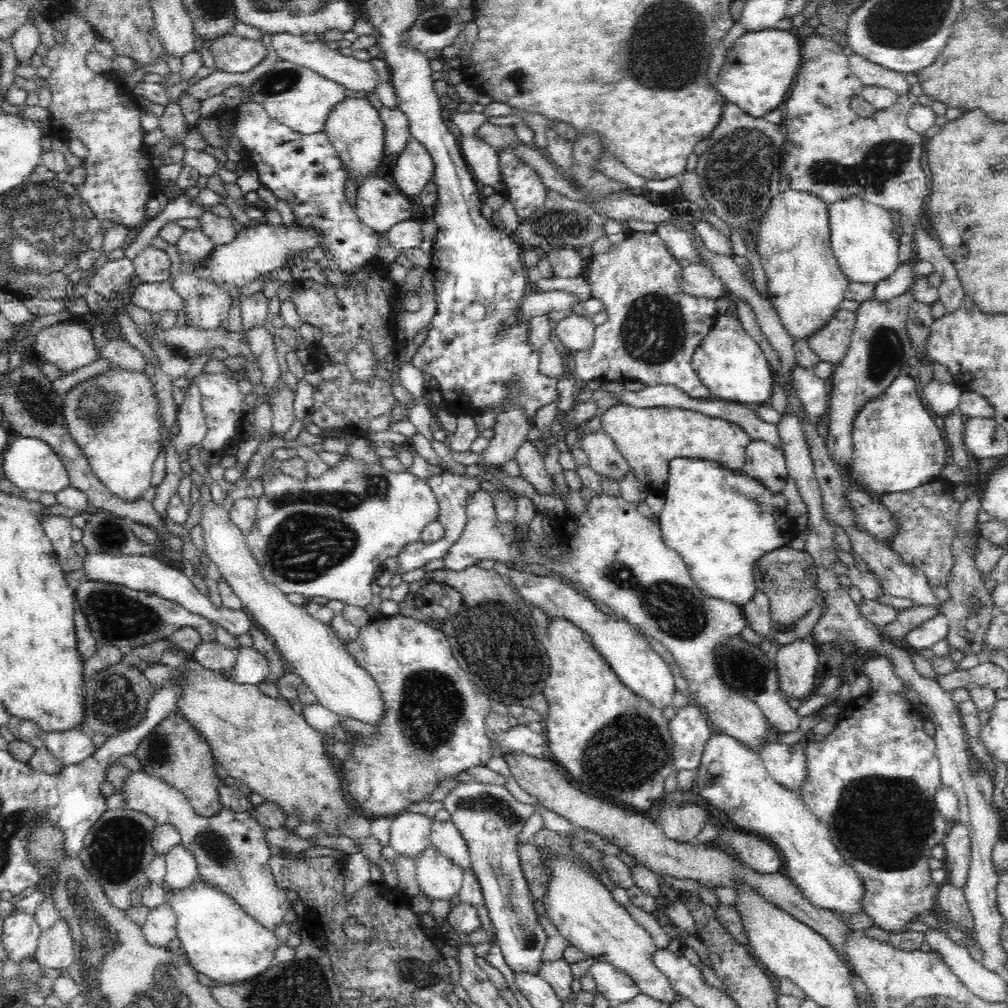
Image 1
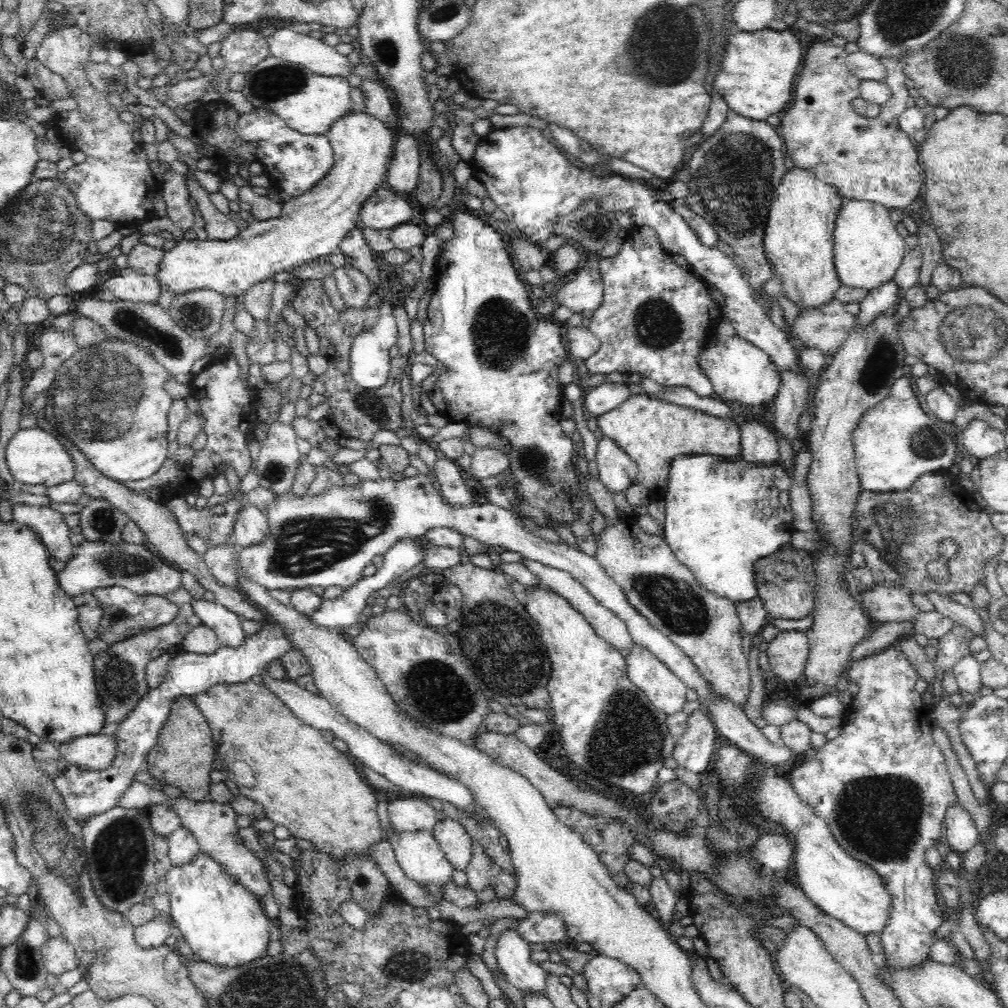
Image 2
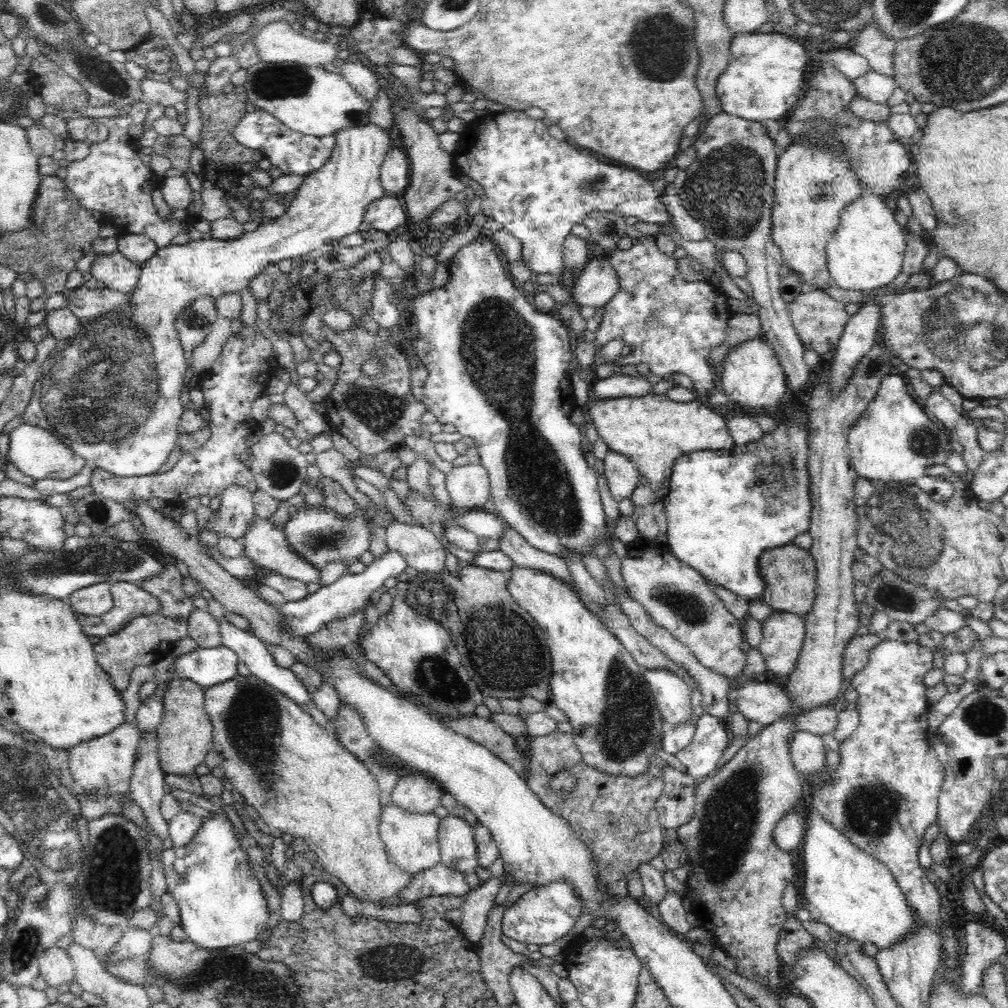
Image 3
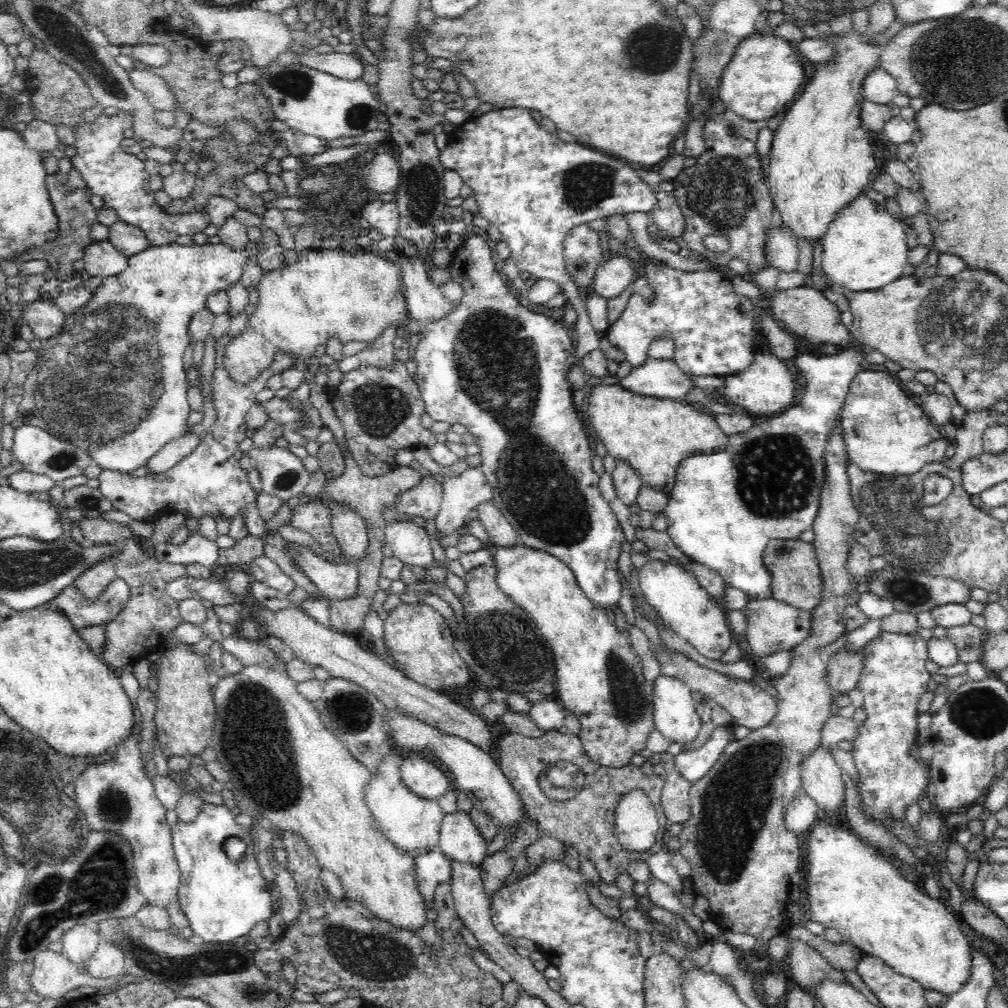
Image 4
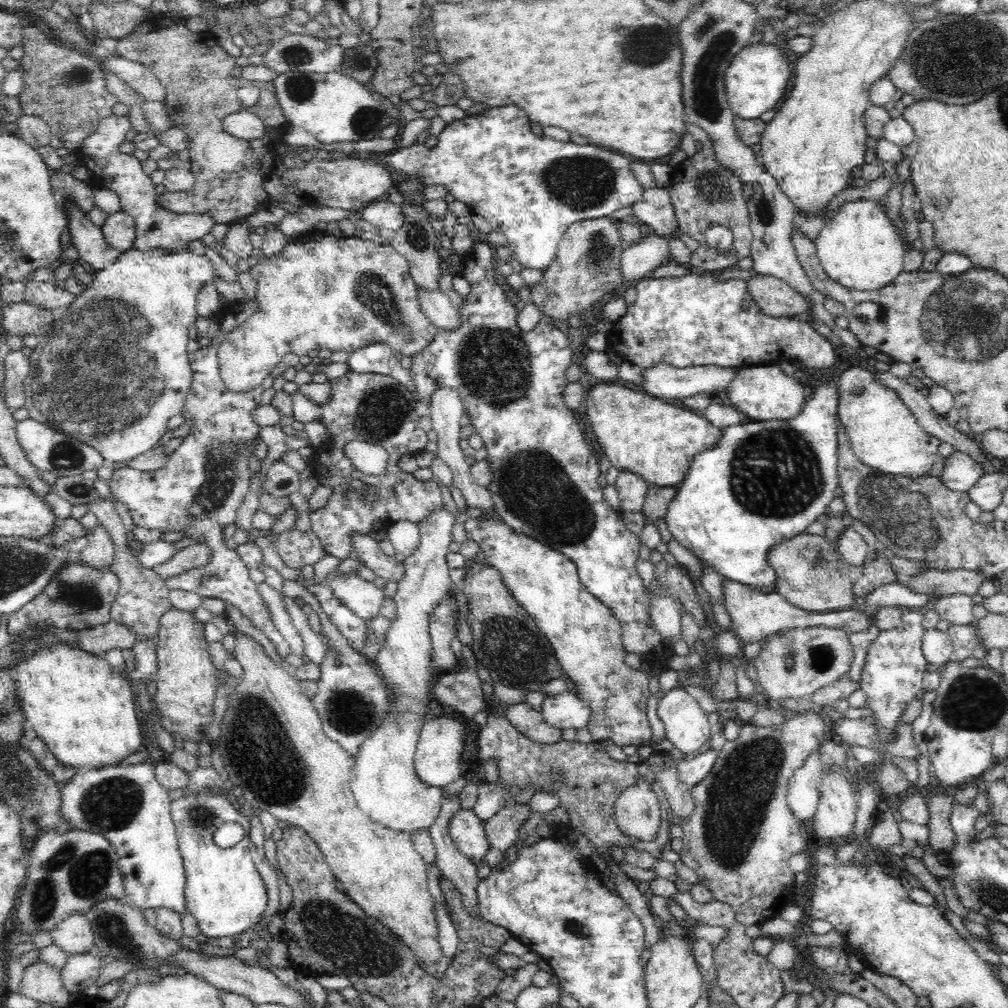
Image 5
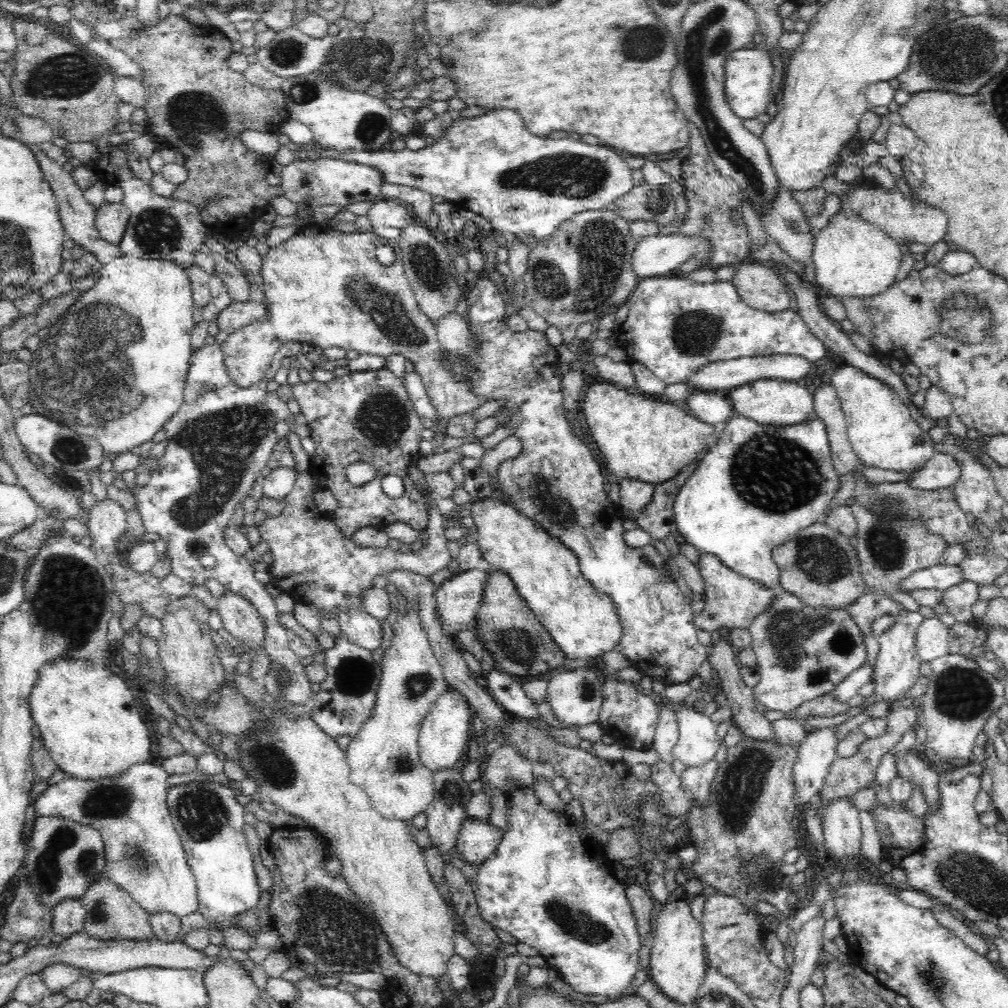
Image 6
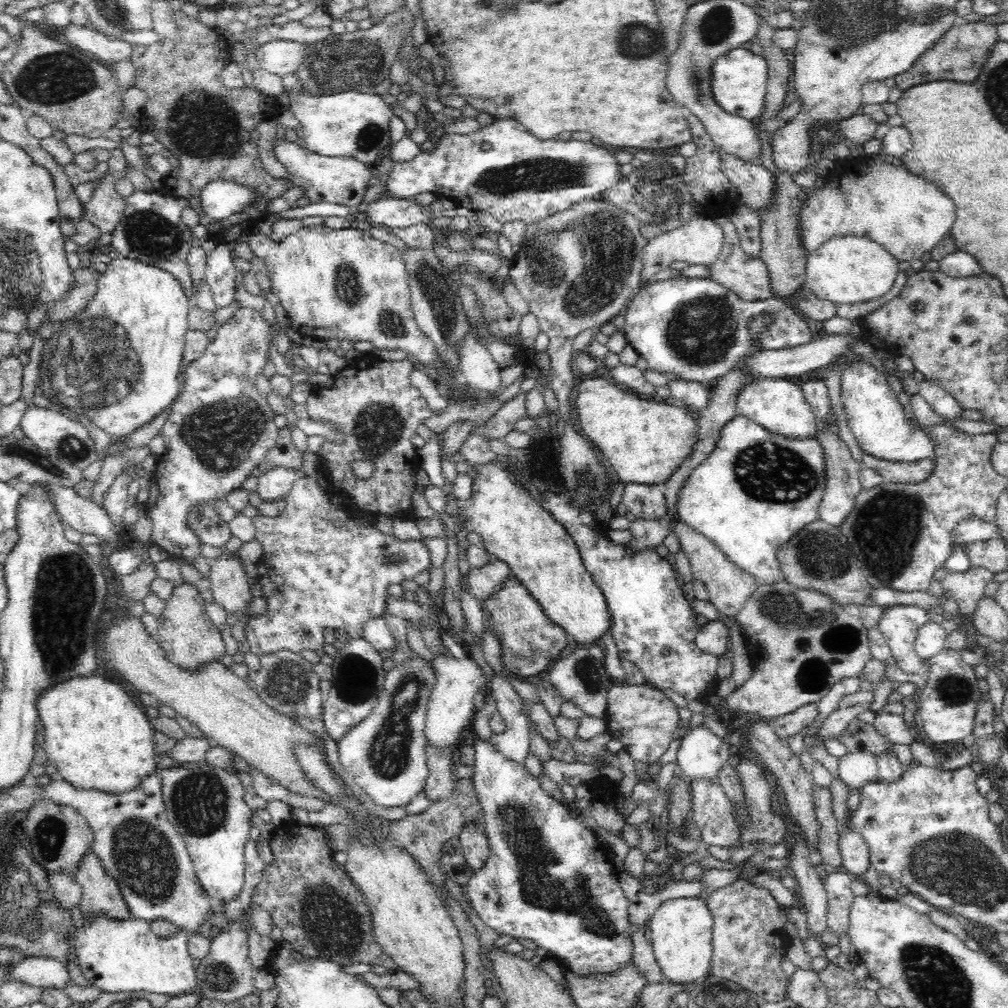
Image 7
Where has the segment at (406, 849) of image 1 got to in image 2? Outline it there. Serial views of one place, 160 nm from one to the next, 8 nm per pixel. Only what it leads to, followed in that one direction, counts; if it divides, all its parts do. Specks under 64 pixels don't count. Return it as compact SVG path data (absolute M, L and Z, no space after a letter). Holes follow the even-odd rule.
M418 794L394 796L388 805L391 828L398 834L433 830L439 821L436 809Z

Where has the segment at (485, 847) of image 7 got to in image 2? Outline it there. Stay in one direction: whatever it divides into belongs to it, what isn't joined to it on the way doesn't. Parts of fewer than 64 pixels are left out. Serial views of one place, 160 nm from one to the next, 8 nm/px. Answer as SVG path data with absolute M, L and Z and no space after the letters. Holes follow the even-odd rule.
M445 818L434 825L432 834L454 870L464 871L472 856L473 842L462 823Z

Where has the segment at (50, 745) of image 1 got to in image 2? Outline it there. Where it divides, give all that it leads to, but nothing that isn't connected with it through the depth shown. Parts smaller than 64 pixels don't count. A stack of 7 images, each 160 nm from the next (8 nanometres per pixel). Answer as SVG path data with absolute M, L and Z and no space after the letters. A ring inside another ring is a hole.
M88 734L57 745L69 766L100 771L110 767L115 760L114 734Z

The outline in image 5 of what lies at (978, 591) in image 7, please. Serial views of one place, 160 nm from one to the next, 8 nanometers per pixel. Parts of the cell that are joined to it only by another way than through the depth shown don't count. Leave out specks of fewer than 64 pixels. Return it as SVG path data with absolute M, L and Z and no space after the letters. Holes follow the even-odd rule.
M953 594L943 596L935 601L935 611L942 620L950 625L966 626L975 624L973 616L974 601L968 594Z

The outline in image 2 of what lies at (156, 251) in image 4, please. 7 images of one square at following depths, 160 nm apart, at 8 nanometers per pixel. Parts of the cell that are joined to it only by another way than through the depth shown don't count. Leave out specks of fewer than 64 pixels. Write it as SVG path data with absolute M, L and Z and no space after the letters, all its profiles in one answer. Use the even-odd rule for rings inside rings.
M351 111L350 114L338 118L325 135L333 147L334 162L318 184L306 193L297 197L285 198L281 206L280 216L270 220L252 218L246 229L232 240L184 240L179 241L172 249L165 251L155 277L160 289L171 290L175 295L182 295L197 289L209 289L220 295L244 295L254 284L263 282L278 272L290 271L306 262L328 258L338 253L339 243L346 232L356 226L360 208L366 198L384 182L388 165L394 151L394 134L381 120L365 112ZM110 336L91 347L81 347L76 356L62 364L41 413L53 429L71 440L104 477L121 485L138 482L154 476L168 458L168 410L173 399L164 389L164 382L172 377L144 347Z

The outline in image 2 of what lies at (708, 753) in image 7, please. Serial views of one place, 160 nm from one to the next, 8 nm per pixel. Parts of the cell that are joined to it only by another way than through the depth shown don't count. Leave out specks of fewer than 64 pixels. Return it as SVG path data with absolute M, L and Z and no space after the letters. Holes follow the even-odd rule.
M644 646L622 650L626 659L626 676L646 696L656 709L672 716L684 708L687 686L652 652Z

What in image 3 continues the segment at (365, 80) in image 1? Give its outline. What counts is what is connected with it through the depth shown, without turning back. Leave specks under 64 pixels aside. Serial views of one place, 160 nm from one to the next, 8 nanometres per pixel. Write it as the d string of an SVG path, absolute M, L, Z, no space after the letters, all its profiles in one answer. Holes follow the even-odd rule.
M283 21L266 24L264 28L260 28L256 32L254 38L249 39L254 41L258 57L264 62L296 62L322 69L325 64L332 64L338 58L336 45L330 44L328 41L318 42L318 40L313 40L308 33L296 32L290 24Z

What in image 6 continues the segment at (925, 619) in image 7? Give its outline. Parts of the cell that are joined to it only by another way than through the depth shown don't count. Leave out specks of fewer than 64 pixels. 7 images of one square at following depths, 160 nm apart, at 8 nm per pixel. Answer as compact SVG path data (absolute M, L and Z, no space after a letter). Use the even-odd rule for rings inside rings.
M904 610L901 614L895 616L896 622L878 637L880 654L877 654L876 672L873 672L872 682L876 684L876 696L880 700L898 700L904 699L904 694L918 680L920 674L920 664L922 661L918 658L915 645L915 636L925 618L919 612L909 612Z

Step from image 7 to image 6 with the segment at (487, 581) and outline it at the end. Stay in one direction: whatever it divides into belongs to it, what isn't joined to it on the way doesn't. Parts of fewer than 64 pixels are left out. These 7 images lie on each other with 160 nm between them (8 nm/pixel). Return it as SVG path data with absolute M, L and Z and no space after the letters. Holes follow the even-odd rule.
M490 570L458 571L436 590L436 614L443 623L443 633L450 640L462 630L475 632L475 619L482 602L483 587Z

